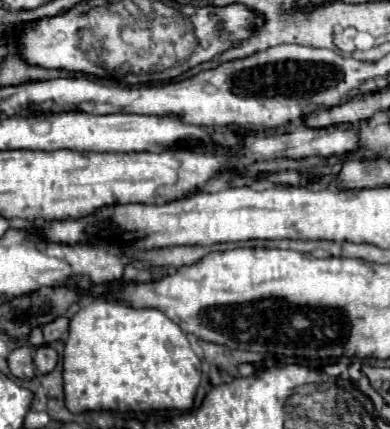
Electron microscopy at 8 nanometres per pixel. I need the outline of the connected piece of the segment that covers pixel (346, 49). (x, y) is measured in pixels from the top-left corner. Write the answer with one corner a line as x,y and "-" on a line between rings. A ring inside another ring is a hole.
344,28
342,34
334,36
334,44
336,44
344,54
352,54
352,52
356,50
354,38
356,38
356,30
354,30
354,28

